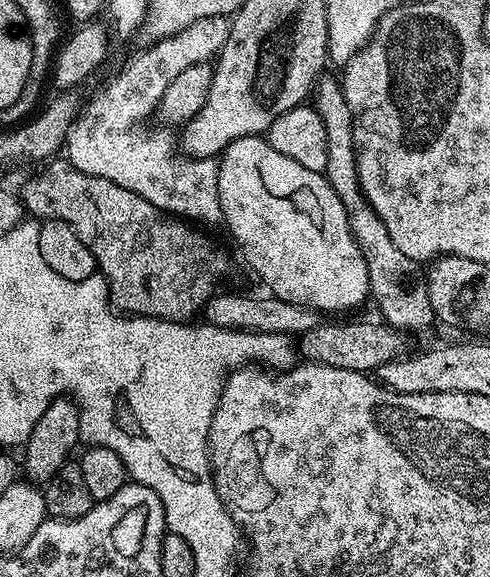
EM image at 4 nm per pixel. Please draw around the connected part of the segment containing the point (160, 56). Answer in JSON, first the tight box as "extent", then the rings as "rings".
{"extent":[64,16,231,224],"rings":[[[213,16],[212,18],[200,18],[200,22],[192,22],[184,30],[180,30],[174,36],[169,36],[143,47],[143,52],[138,52],[118,72],[118,77],[111,82],[107,88],[102,88],[90,101],[85,101],[84,107],[79,111],[78,119],[74,121],[73,128],[66,134],[64,145],[65,159],[76,170],[84,174],[92,174],[100,178],[108,178],[108,182],[116,182],[116,186],[124,186],[124,190],[132,190],[132,194],[140,194],[152,206],[169,215],[179,217],[187,222],[199,222],[203,220],[206,224],[214,224],[221,221],[222,206],[220,194],[218,193],[218,166],[213,159],[198,160],[190,157],[181,150],[176,150],[176,136],[169,127],[157,126],[158,128],[145,128],[138,124],[146,115],[153,113],[158,107],[159,100],[168,86],[188,66],[205,64],[213,61],[224,46],[228,38],[231,21],[224,16]]]}

